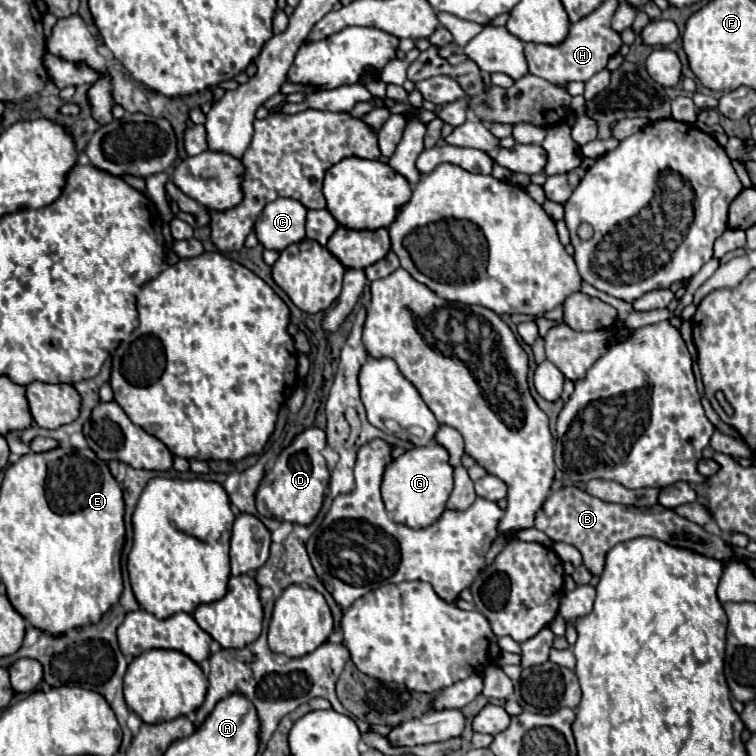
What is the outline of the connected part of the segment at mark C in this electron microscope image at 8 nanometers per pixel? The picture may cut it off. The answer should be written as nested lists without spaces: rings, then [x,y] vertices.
[[[275,199],[255,221],[255,235],[265,249],[283,251],[305,237],[307,209],[295,199]]]

